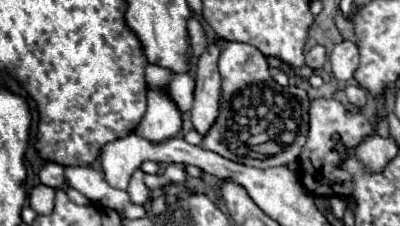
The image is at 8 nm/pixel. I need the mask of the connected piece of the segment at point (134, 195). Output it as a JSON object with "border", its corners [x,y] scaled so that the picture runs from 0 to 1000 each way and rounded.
{"border":[[[343,752],[343,761],[328,779],[318,858],[323,858],[323,876],[328,876],[328,903],[363,903],[363,894],[368,894],[373,841],[368,841],[368,823],[358,814],[358,761],[353,761],[353,752]]]}

